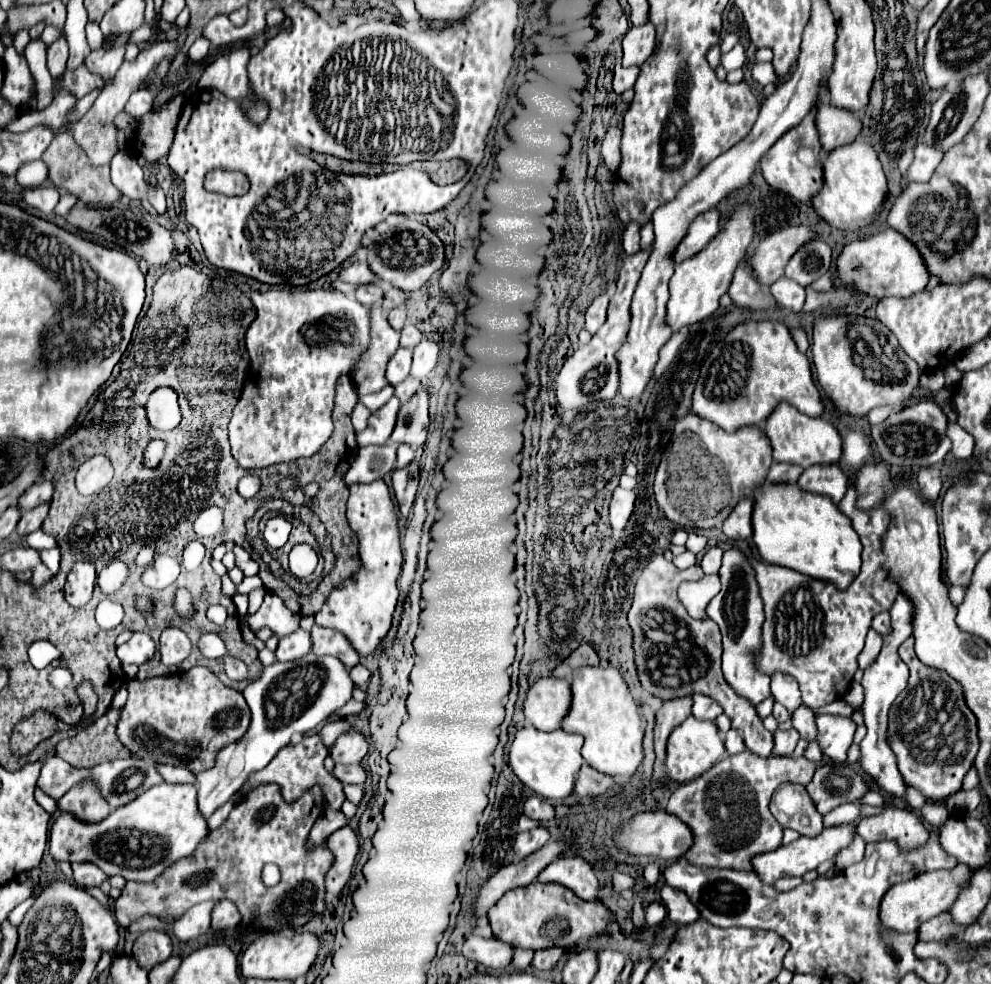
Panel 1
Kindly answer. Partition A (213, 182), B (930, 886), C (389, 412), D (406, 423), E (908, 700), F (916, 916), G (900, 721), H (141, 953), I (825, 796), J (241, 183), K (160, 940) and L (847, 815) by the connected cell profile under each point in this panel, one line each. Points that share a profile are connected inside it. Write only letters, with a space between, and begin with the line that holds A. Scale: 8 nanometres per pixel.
A J
B F
C
D
E G
H K
I
L

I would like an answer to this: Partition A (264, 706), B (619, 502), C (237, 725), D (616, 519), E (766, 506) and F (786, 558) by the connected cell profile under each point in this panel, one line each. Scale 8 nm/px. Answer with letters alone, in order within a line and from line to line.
A
B D
C
E F

